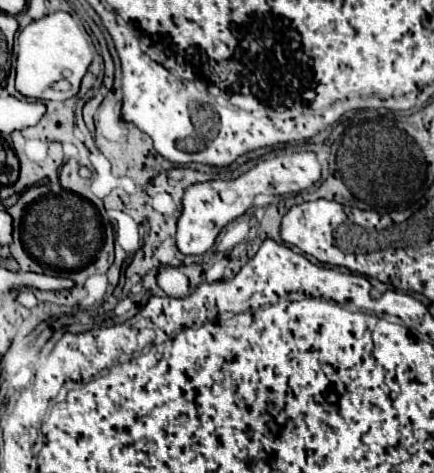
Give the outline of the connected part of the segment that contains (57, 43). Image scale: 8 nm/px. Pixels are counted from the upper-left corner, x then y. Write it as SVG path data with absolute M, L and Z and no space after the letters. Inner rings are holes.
M55 12L41 20L31 22L19 34L19 56L17 56L17 78L15 88L25 98L35 100L61 100L71 98L79 92L79 82L87 72L93 59L85 36L67 12ZM65 80L69 84L67 92L59 92L53 86Z

